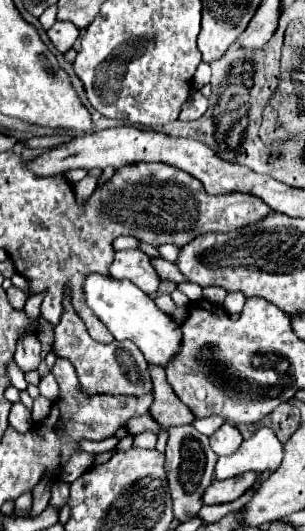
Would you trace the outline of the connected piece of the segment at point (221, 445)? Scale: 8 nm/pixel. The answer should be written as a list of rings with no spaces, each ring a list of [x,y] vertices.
[[[223,424],[213,436],[209,436],[209,444],[213,448],[215,454],[225,456],[225,454],[233,454],[239,446],[241,446],[243,438],[239,434],[239,430],[233,424]]]

